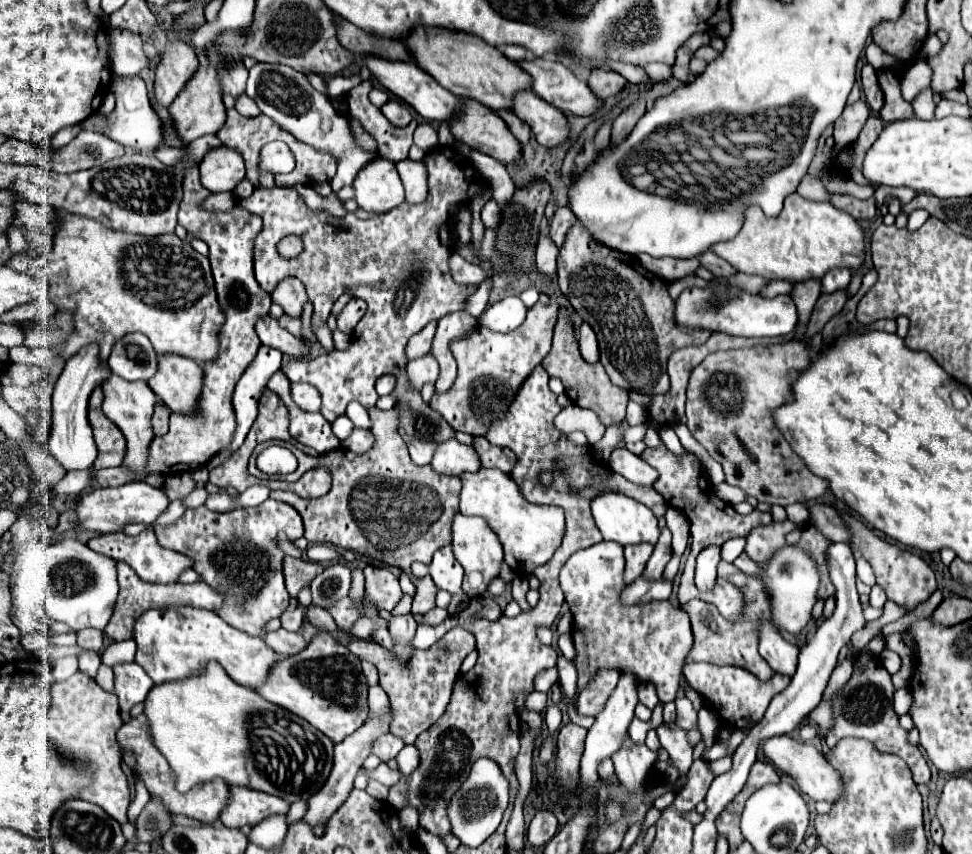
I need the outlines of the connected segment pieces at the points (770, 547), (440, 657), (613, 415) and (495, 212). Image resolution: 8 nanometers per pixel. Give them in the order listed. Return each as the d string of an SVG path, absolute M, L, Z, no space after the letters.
M784 521L784 523L770 523L766 527L758 527L758 529L752 529L750 535L746 537L748 543L746 543L746 553L750 559L754 559L760 567L766 565L772 555L776 551L780 551L786 541L784 541L784 535L798 529L798 525L794 525L792 521Z
M454 627L434 647L430 647L428 651L414 653L412 661L408 661L406 665L398 665L392 659L392 655L380 645L358 639L350 641L350 651L356 657L376 665L380 673L380 685L388 693L394 711L394 721L390 725L390 731L400 739L404 739L404 743L414 743L416 737L422 731L426 731L430 725L434 725L440 719L440 715L446 711L446 705L450 703L450 695L452 695L452 683L460 673L460 665L464 657L470 651L474 651L474 647L476 647L474 635L466 633L466 629L462 627Z
M560 309L560 313L558 313L558 323L554 327L552 349L546 355L546 359L542 361L542 367L546 369L546 373L550 377L562 379L568 397L576 405L592 409L600 417L600 421L604 425L614 425L614 423L624 421L624 417L626 417L626 405L628 405L628 391L622 389L622 387L618 387L618 385L614 385L610 381L610 377L606 375L602 363L592 363L590 365L590 363L586 363L582 359L582 355L578 351L578 341L574 339L574 329L572 329L572 323L570 323L570 317L568 317L566 309Z
M486 203L482 207L482 223L484 223L484 227L486 229L496 229L500 225L500 221L502 221L502 213L500 213L498 205L496 203Z

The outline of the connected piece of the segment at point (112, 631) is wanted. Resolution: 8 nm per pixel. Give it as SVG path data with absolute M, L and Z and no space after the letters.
M118 563L118 585L120 585L120 593L116 599L116 607L114 607L114 615L110 619L110 623L106 625L104 633L108 635L108 639L112 641L126 641L134 637L134 623L136 619L148 611L148 609L166 609L166 607L182 607L182 605L192 605L192 607L200 607L200 609L208 609L208 611L218 611L224 603L222 593L218 593L214 587L210 587L208 583L192 583L192 585L150 585L144 583L126 563Z

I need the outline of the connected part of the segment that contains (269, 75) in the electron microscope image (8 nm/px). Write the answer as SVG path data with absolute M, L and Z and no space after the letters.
M256 63L248 75L248 97L256 101L260 111L272 117L284 131L292 133L298 141L308 143L316 151L330 153L338 161L338 173L332 179L332 189L340 191L344 185L352 185L357 173L366 167L372 159L378 157L376 151L364 151L350 129L350 119L340 115L328 97L322 97L318 91L312 89L308 77L296 69L286 65L272 65L272 63Z

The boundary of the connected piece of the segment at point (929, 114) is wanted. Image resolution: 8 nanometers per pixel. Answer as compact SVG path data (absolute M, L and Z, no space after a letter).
M924 89L920 91L920 95L916 95L916 99L912 101L914 107L914 115L920 119L932 119L934 117L934 101L932 101L932 91Z

